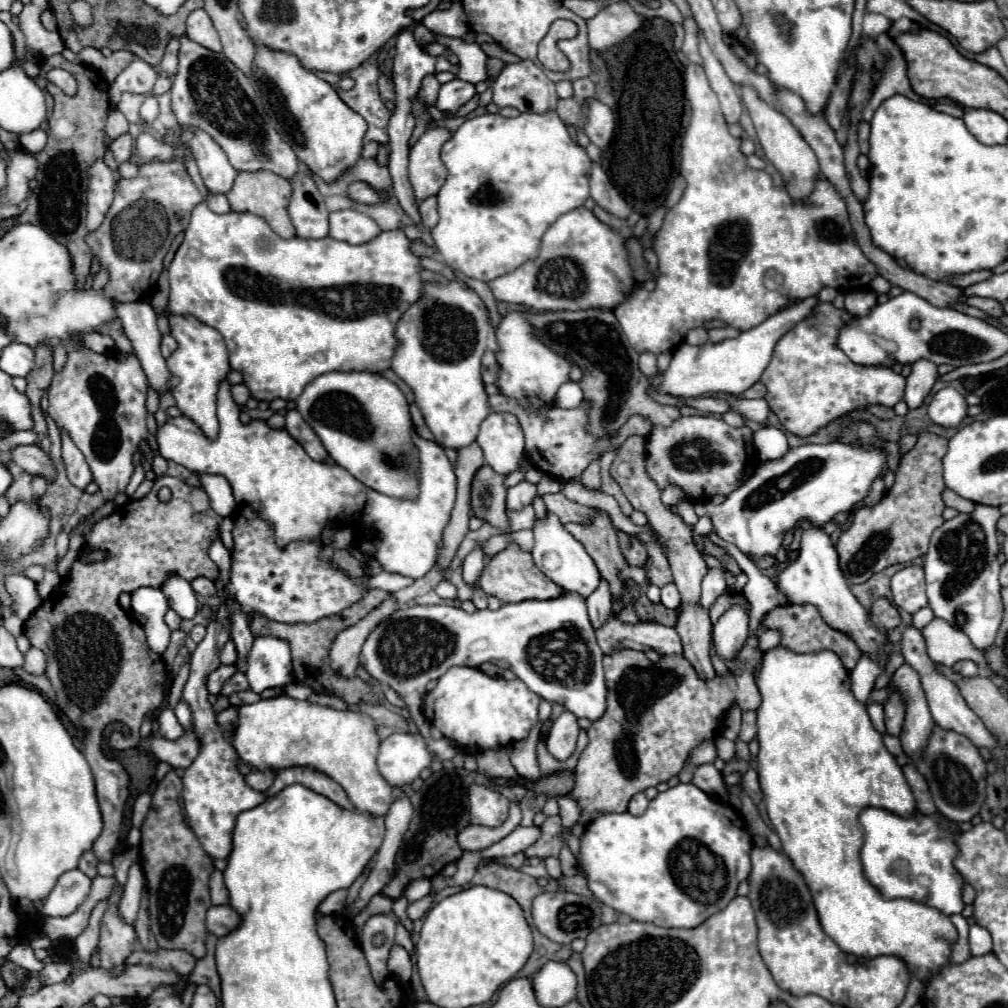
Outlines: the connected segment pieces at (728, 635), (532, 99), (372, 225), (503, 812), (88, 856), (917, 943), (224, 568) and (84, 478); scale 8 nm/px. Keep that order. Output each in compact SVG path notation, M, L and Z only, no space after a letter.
M729 608L713 626L713 644L721 660L733 660L747 640L749 616L743 608Z
M529 60L509 64L493 84L493 102L497 108L517 108L519 112L545 114L557 108L555 84Z
M347 208L331 212L329 216L329 236L333 240L343 240L349 244L365 244L379 234L379 226L373 218L359 210Z
M473 784L469 788L469 822L477 826L497 828L509 816L509 800L499 792Z
M85 852L83 856L81 856L81 860L79 860L79 870L83 872L83 874L87 874L89 878L95 878L97 876L97 856L93 854L93 852Z
M771 648L767 652L763 652L763 664L761 670L755 676L757 688L761 692L761 708L757 708L757 738L759 738L759 754L757 754L757 772L759 772L759 784L763 792L763 799L767 804L767 814L775 832L781 838L783 844L783 854L787 854L787 858L791 860L791 864L795 866L795 870L803 876L811 896L813 896L813 904L815 910L819 914L819 922L823 926L823 930L837 942L837 946L845 952L845 954L853 954L861 964L877 958L877 956L899 956L907 962L907 966L911 968L913 976L919 978L921 982L929 982L933 978L933 974L945 966L951 964L951 952L953 952L953 944L957 942L957 930L953 926L953 922L949 920L949 916L945 916L943 912L923 904L923 902L915 902L915 900L885 900L881 896L881 892L865 878L863 874L863 864L861 864L861 848L863 848L863 832L859 826L859 814L865 808L883 808L889 810L897 816L903 818L911 818L917 812L917 804L913 798L913 792L899 768L899 764L895 762L893 754L889 754L889 750L883 744L883 736L873 728L867 708L865 704L857 702L853 692L851 692L851 684L849 684L849 674L845 672L839 656L835 652L817 652L817 654L795 654L789 652L787 648Z
M215 540L209 548L209 556L211 560L219 566L219 576L221 580L227 584L229 582L229 560L231 560L231 554L225 550L225 546L221 544L221 540Z
M61 432L63 438L63 462L65 462L65 470L67 470L67 478L73 486L77 486L79 490L85 490L87 484L93 482L91 470L81 454L81 450L69 440L67 432Z

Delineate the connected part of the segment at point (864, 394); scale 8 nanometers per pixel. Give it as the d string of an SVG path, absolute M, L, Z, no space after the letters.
M819 304L815 306L815 316L809 316L795 324L775 346L773 360L767 366L767 370L761 376L761 382L767 386L767 404L777 414L779 422L785 430L809 436L815 430L827 426L833 418L839 418L847 412L853 412L857 408L865 408L867 404L883 404L883 406L895 406L905 392L905 378L901 374L895 374L891 368L861 368L853 364L837 346L837 332L839 328L851 318L847 310L837 310L833 304Z

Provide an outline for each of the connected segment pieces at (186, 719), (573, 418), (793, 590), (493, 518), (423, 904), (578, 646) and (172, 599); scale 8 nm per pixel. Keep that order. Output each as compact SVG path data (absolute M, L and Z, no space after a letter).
M179 700L179 704L177 704L173 710L175 710L175 716L177 716L179 724L181 724L185 730L189 730L189 728L193 726L193 722L191 722L191 708L189 708L189 704L187 704L185 700Z
M495 394L489 398L489 404L493 408L493 412L509 412L513 416L517 416L517 420L521 422L521 428L525 432L525 452L529 462L539 468L541 472L555 476L555 478L563 478L563 480L571 480L575 476L579 476L593 460L597 460L601 454L609 452L609 450L617 450L629 436L639 434L639 436L647 436L651 432L651 422L643 416L631 416L619 430L617 434L603 438L603 436L593 436L587 426L589 426L589 404L583 402L573 410L565 410L559 406L551 406L545 412L533 412L533 410L525 410L521 408L515 400L509 400L501 394Z
M801 524L803 538L801 538L801 550L799 558L791 562L779 576L777 576L777 588L781 594L787 596L789 604L813 604L821 618L833 628L849 636L863 654L867 654L871 660L879 664L887 664L889 656L883 652L883 646L889 642L887 636L877 628L877 624L871 620L869 612L859 604L859 600L853 596L851 588L845 584L845 578L839 570L837 552L831 544L831 538L821 532L821 528L813 528L809 524Z
M481 466L473 478L471 486L471 506L477 518L493 524L495 528L507 526L507 508L505 508L505 476L497 476L489 466Z
M425 896L425 898L417 900L417 902L413 902L413 904L409 906L409 918L411 918L413 922L419 920L419 918L423 918L423 916L427 914L427 910L431 908L431 904L433 904L431 896Z
M563 592L551 600L503 604L497 612L467 614L447 604L399 608L369 634L361 662L377 682L391 686L409 704L421 734L429 732L429 722L421 712L427 682L437 680L451 666L479 668L483 662L513 670L531 692L565 706L577 718L597 720L605 712L603 652L595 640L585 598L577 592Z
M171 576L165 584L163 584L163 594L169 600L169 608L175 610L183 620L191 620L199 606L197 606L197 594L191 588L191 584L179 576Z

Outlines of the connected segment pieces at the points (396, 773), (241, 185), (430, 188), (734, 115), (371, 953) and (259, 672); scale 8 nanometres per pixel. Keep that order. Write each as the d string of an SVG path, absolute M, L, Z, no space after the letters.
M395 732L379 746L377 768L393 788L403 788L419 778L421 770L433 762L421 734Z
M239 172L235 178L235 186L231 188L231 194L227 194L227 200L229 200L233 212L249 212L249 214L261 216L273 228L273 232L277 232L285 240L295 238L295 228L287 214L289 198L291 198L289 180L285 180L281 176L273 176L271 172L255 172L255 174Z
M429 128L409 152L409 182L419 204L425 198L435 196L445 182L447 172L445 164L441 164L439 152L449 136L451 134L443 128Z
M699 32L699 54L703 58L703 70L707 74L707 80L709 80L711 88L715 90L715 94L721 102L721 110L723 110L723 116L725 116L727 124L739 122L741 98L739 98L739 92L737 92L737 86L729 80L721 62L713 56L713 52L711 52L707 40L703 38L701 32Z
M371 916L363 926L363 936L359 936L365 958L371 966L375 984L381 988L387 980L387 956L395 940L395 918L391 916Z
M271 636L255 638L249 652L249 668L245 676L251 690L257 694L267 688L281 688L293 682L289 644Z

